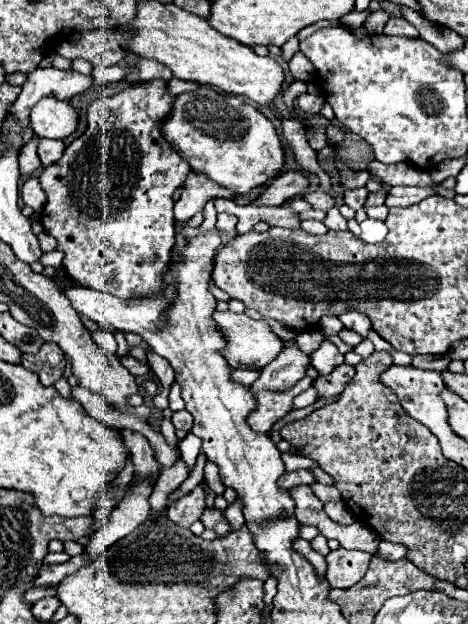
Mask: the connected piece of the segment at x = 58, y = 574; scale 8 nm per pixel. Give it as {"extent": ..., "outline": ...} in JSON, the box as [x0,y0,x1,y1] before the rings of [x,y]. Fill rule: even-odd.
{"extent":[34,553,90,587],"outline":[[[82,553],[82,555],[72,557],[72,559],[66,561],[66,563],[60,563],[60,565],[42,565],[42,569],[40,569],[38,575],[36,575],[34,585],[36,585],[36,587],[56,587],[66,575],[78,571],[78,567],[84,567],[84,565],[88,565],[88,563],[90,563],[88,553]]]}

